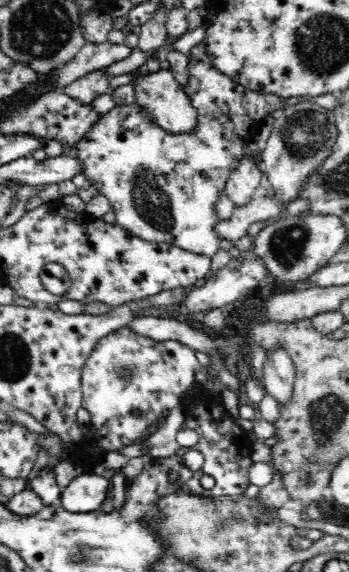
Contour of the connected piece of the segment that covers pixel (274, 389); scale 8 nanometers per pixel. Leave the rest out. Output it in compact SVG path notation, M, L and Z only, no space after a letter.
M284 349L267 351L263 363L263 383L267 394L279 407L285 407L291 401L295 374L292 359Z

